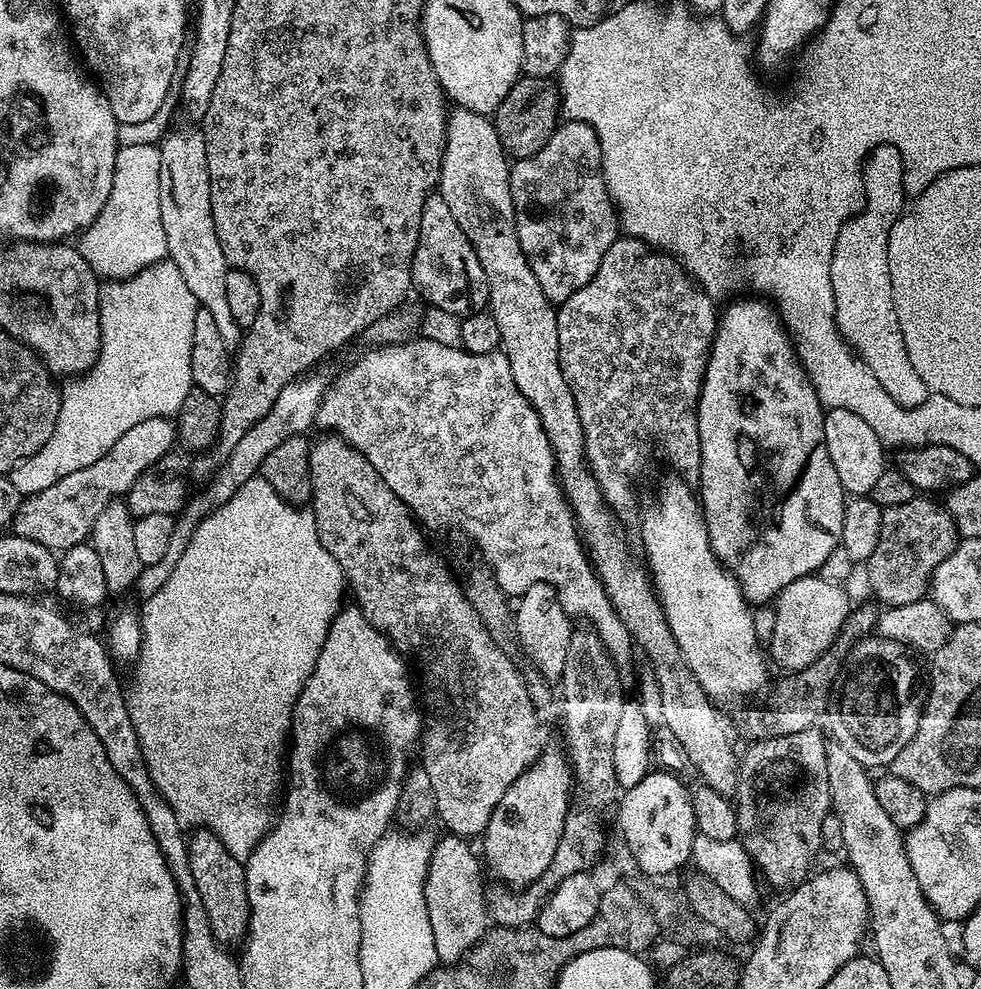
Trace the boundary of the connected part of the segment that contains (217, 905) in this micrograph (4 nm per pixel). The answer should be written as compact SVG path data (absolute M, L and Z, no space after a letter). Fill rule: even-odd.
M197 827L193 832L196 833L187 837L190 874L194 874L206 918L210 920L210 930L220 944L239 945L248 931L248 891L241 857L230 854L223 842L207 828Z

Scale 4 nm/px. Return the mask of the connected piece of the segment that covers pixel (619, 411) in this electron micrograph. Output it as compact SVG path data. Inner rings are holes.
M621 235L612 243L610 250L606 250L606 254L602 258L602 266L598 266L594 278L590 282L586 282L586 286L582 286L582 290L570 294L570 298L566 298L566 302L556 308L556 321L558 322L558 358L560 359L560 365L562 366L562 374L566 378L566 386L570 386L570 394L574 396L574 406L578 408L578 422L582 424L582 434L584 435L584 456L588 460L588 469L590 469L594 474L594 478L598 482L598 486L604 495L604 500L612 507L612 511L621 518L627 517L627 512L632 512L636 508L636 492L632 489L632 475L643 466L644 459L648 456L648 439L650 439L651 436L660 443L660 448L664 451L665 458L681 472L677 473L679 473L685 481L695 481L700 475L700 439L698 438L698 414L696 411L698 410L698 402L700 401L700 391L702 390L702 382L704 381L704 371L708 365L708 351L712 349L712 340L716 337L718 308L715 308L712 304L715 304L713 297L709 296L708 293L705 292L687 272L685 272L683 264L681 264L676 257L652 248L649 244L643 244L641 240L635 240L632 236Z

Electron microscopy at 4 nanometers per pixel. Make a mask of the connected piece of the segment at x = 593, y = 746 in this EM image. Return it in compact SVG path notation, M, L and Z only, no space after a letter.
M583 626L573 629L569 649L566 650L565 669L560 675L559 685L562 686L562 714L564 730L568 744L570 760L604 760L604 756L613 756L615 730L621 717L626 695L622 690L618 666L609 658L601 638L591 627Z

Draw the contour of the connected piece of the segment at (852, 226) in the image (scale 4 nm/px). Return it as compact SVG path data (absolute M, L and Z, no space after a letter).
M852 216L842 226L835 239L834 252L831 255L830 278L834 291L836 326L845 343L858 356L878 379L879 385L903 408L917 408L926 400L928 387L921 377L915 373L906 351L905 338L898 323L897 311L894 308L893 288L890 286L889 268L889 230L886 228L868 228L868 216L858 218Z

